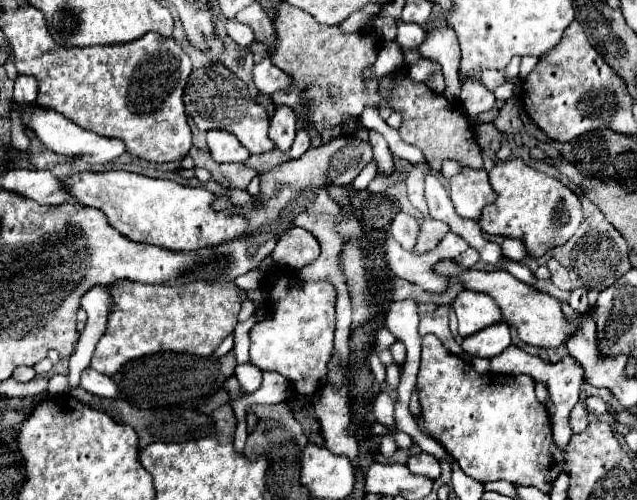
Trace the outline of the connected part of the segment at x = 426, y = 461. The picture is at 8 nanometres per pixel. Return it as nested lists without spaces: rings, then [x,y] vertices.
[[[419,453],[415,457],[409,457],[407,467],[413,475],[423,475],[423,477],[429,477],[429,479],[441,477],[441,463],[429,453]]]

